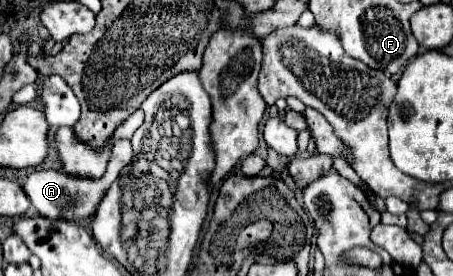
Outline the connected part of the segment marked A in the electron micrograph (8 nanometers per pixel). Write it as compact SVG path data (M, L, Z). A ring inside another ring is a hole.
M117 139L115 149L111 149L111 159L107 163L107 171L99 181L67 177L63 171L33 171L31 175L27 175L23 179L23 189L25 189L27 197L29 197L29 201L35 205L37 213L41 213L41 215L45 215L49 219L59 219L59 217L71 219L71 221L83 219L83 223L85 223L85 221L89 221L91 213L95 211L95 205L101 201L107 187L117 179L121 169L131 163L131 159L133 159L131 141L129 139Z

